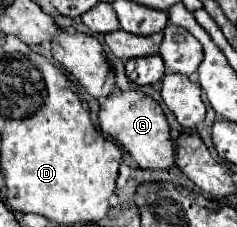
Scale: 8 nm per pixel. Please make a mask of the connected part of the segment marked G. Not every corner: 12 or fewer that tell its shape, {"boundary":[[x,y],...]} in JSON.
{"boundary":[[113,91],[99,125],[141,169],[175,165],[155,99]]}

